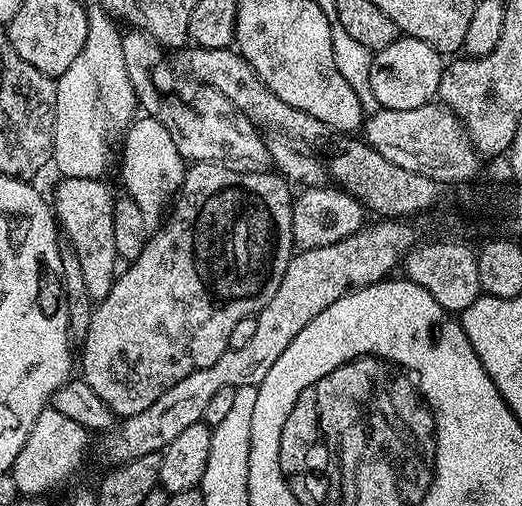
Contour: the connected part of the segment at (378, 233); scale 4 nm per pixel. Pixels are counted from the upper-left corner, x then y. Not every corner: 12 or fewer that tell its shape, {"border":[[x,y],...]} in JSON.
{"border":[[407,219],[296,252],[249,343],[193,370],[106,438],[162,453],[221,387],[259,386],[337,299],[390,278]]}

